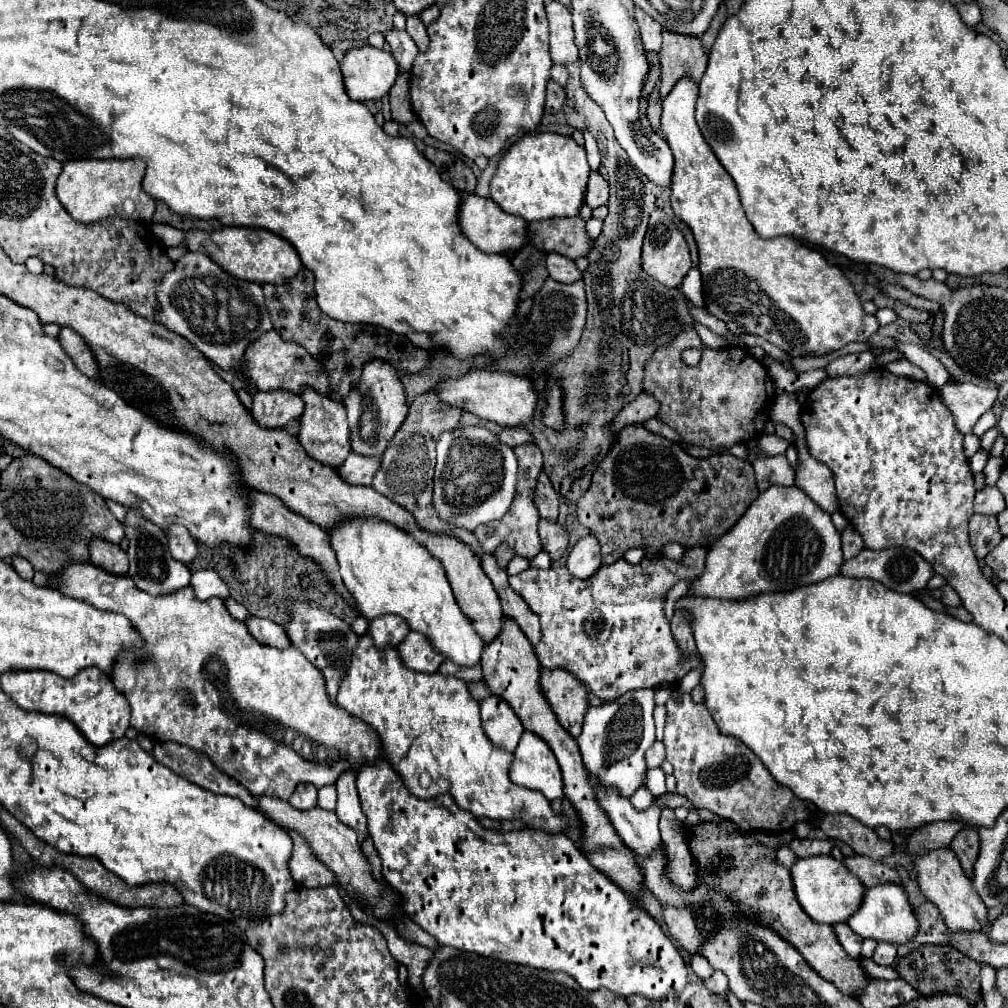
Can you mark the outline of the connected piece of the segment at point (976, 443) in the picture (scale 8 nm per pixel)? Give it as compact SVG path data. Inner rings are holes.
M969 433L964 437L964 453L967 459L970 459L976 452L978 452L980 447L980 437L975 436L973 433Z

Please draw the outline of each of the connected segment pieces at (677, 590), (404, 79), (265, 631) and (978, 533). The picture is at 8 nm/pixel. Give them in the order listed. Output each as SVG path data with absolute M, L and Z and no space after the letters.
M682 580L677 582L677 584L675 584L671 590L669 590L665 603L665 616L669 622L674 614L675 602L686 594L689 586L690 582L687 582L687 580Z
M401 73L390 91L390 108L393 120L409 124L415 114L411 110L409 74Z
M249 616L249 618L245 620L245 626L247 626L249 634L251 634L257 642L261 642L261 644L275 646L275 648L281 648L281 650L291 646L289 638L285 636L285 630L283 630L279 624L267 620L267 618Z
M973 514L969 520L969 538L977 558L985 558L1001 540L1003 534L999 532L995 516Z

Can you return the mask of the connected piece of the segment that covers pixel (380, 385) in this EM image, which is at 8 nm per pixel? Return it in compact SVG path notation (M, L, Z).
M373 358L371 362L363 364L361 378L357 386L347 394L343 404L347 408L347 418L351 426L351 448L361 456L379 458L393 434L407 418L407 396L401 386L399 374L389 362L383 362L381 358Z

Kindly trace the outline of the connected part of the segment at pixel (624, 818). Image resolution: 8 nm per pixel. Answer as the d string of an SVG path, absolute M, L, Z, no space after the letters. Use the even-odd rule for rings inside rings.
M597 788L597 800L599 800L601 808L607 810L609 820L611 820L611 824L615 826L617 834L623 838L623 842L625 842L635 854L639 854L639 856L643 856L643 858L649 858L655 850L661 850L661 848L663 848L663 842L661 842L661 836L659 836L659 814L661 814L661 811L663 810L662 804L667 804L671 809L683 806L689 811L697 810L697 812L699 812L700 820L704 822L720 822L726 820L713 814L709 810L695 808L685 797L673 793L667 793L661 796L659 802L654 801L653 804L651 804L647 810L643 810L643 812L635 810L627 798L615 794L615 790L611 790L611 788Z

